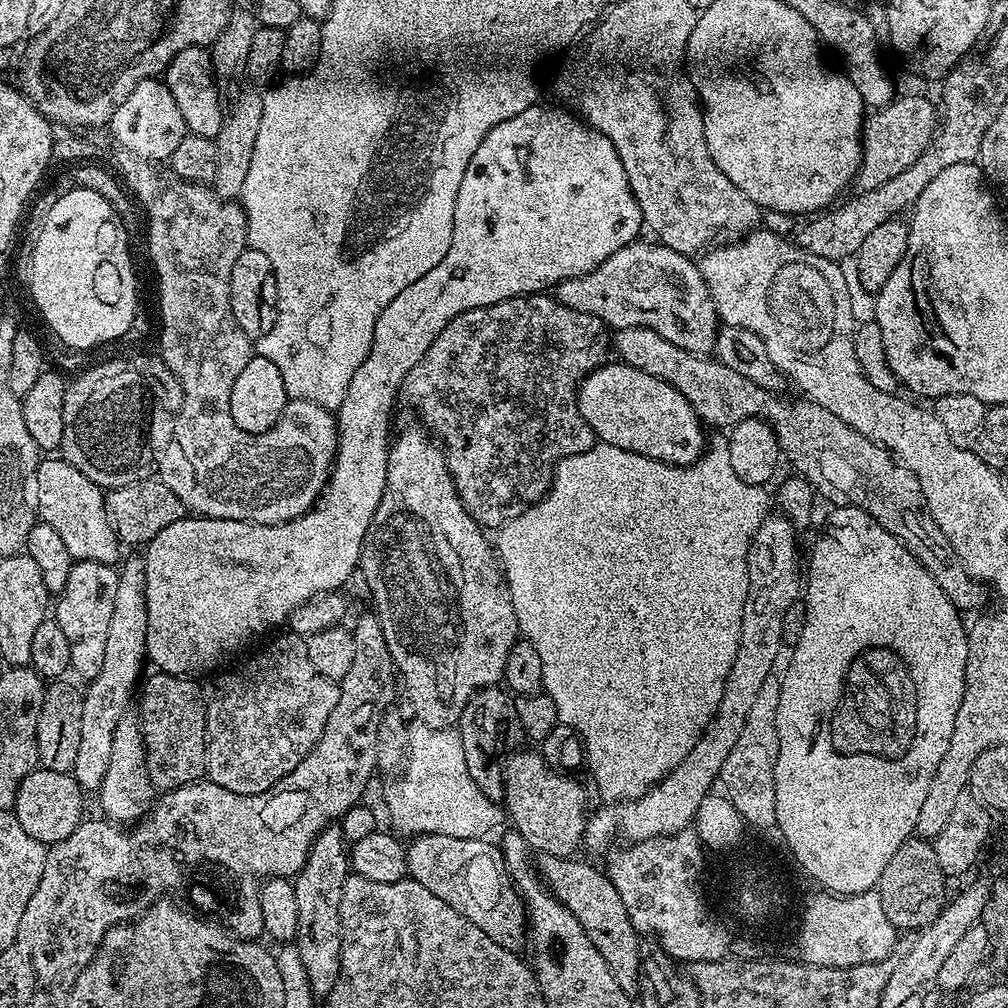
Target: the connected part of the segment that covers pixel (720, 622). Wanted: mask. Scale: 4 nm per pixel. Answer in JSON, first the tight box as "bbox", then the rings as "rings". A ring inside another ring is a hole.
{"bbox":[494,434,770,802],"rings":[[[724,434],[716,435],[720,436],[714,437],[713,440],[711,437],[704,455],[693,464],[688,464],[684,468],[679,468],[673,464],[663,464],[654,458],[646,458],[642,454],[634,454],[630,450],[618,450],[618,446],[610,446],[609,444],[601,444],[599,442],[582,454],[568,456],[556,465],[556,470],[552,477],[552,486],[549,488],[547,494],[533,508],[528,508],[521,516],[514,518],[510,523],[505,524],[503,528],[499,529],[498,536],[500,536],[500,541],[495,541],[494,544],[495,551],[498,553],[499,563],[502,565],[502,576],[506,581],[508,594],[512,597],[514,614],[518,618],[520,636],[531,642],[534,650],[538,650],[538,654],[542,657],[542,674],[544,675],[543,691],[547,692],[550,698],[554,698],[554,706],[558,706],[560,723],[570,726],[584,740],[586,768],[587,771],[592,771],[592,780],[596,783],[596,788],[600,791],[601,798],[604,799],[601,801],[604,802],[633,800],[642,794],[646,794],[657,782],[671,774],[678,766],[678,762],[682,762],[682,758],[686,758],[686,754],[690,754],[690,750],[694,746],[696,739],[703,734],[704,728],[712,721],[713,716],[715,716],[718,710],[718,706],[722,702],[726,674],[730,674],[730,662],[734,662],[734,658],[736,657],[738,634],[742,630],[742,610],[746,606],[746,594],[748,593],[748,546],[751,544],[752,536],[758,530],[761,521],[764,520],[765,516],[769,515],[768,500],[770,504],[770,492],[768,496],[767,491],[769,489],[767,487],[758,484],[747,484],[746,482],[742,482],[742,478],[738,478],[738,474],[734,474],[734,466],[730,466],[728,437]]]}

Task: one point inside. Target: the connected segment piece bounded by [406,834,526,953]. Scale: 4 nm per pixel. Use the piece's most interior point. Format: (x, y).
(471, 876)

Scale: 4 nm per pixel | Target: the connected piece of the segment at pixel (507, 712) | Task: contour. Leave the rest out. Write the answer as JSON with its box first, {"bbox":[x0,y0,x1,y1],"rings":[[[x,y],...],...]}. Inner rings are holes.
{"bbox":[458,686,525,801],"rings":[[[500,686],[478,690],[462,710],[458,731],[462,742],[462,754],[466,754],[466,770],[470,770],[474,786],[478,786],[478,790],[482,790],[486,798],[503,801],[504,770],[501,758],[507,757],[510,750],[517,747],[516,740],[525,739],[522,722],[518,722],[515,699]]]}

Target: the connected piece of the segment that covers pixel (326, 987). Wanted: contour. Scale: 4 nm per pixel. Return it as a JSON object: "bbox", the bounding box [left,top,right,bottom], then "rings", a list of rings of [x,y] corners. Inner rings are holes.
{"bbox":[294,826,350,998],"rings":[[[339,826],[323,828],[308,851],[302,870],[294,877],[294,898],[298,901],[298,930],[294,947],[306,966],[312,995],[326,998],[340,977],[342,954],[342,886],[350,875],[349,845]]]}

